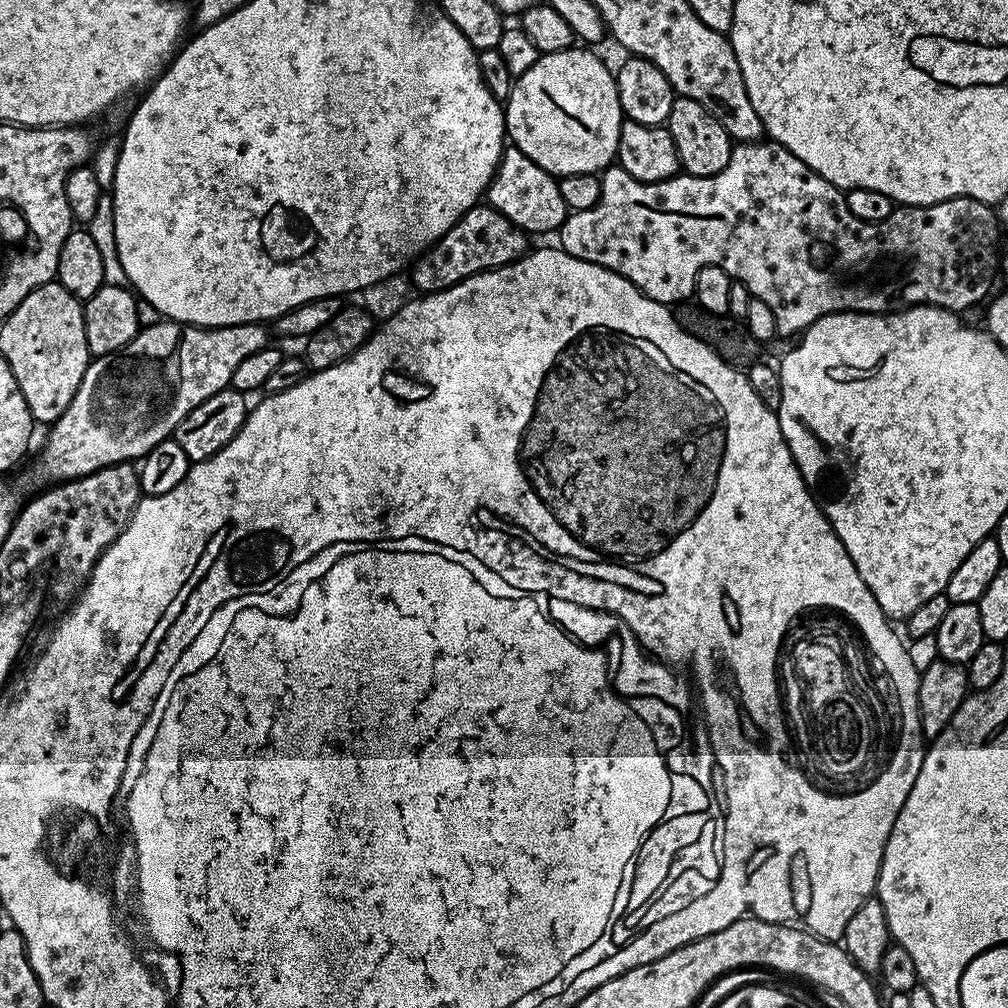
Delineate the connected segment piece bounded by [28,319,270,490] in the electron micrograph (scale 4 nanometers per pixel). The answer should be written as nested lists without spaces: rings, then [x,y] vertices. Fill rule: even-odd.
[[[161,319],[158,324],[141,327],[136,337],[122,350],[114,354],[97,356],[89,363],[86,374],[62,418],[55,420],[47,429],[48,441],[40,452],[40,465],[28,472],[28,484],[32,490],[43,490],[66,480],[89,476],[115,464],[139,461],[154,446],[169,439],[186,414],[206,398],[214,398],[222,389],[229,387],[234,370],[250,354],[269,347],[268,332],[263,323],[235,324],[221,328],[199,328],[193,324],[179,324]]]

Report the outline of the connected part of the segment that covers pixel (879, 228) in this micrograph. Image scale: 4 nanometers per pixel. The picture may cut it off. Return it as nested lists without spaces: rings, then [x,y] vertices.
[[[761,138],[751,142],[740,142],[733,147],[730,154],[730,162],[718,174],[713,176],[689,176],[677,174],[669,180],[647,184],[636,180],[626,170],[619,166],[609,166],[600,176],[600,197],[598,202],[590,210],[572,212],[565,220],[558,233],[559,247],[565,252],[574,254],[574,258],[582,258],[582,262],[594,262],[611,272],[619,272],[620,275],[631,282],[640,292],[645,292],[650,298],[654,298],[660,304],[675,306],[687,301],[696,291],[696,275],[698,270],[706,266],[718,266],[726,270],[733,281],[744,284],[748,288],[748,295],[766,302],[770,310],[774,310],[774,322],[777,333],[781,337],[803,333],[805,328],[818,318],[829,316],[835,312],[871,312],[884,314],[893,307],[892,300],[897,300],[900,308],[910,308],[913,304],[932,304],[936,308],[946,308],[950,312],[963,313],[963,308],[972,308],[984,295],[987,297],[993,291],[992,279],[996,276],[996,259],[1000,256],[1000,231],[1002,225],[998,219],[995,207],[975,200],[959,196],[953,200],[943,200],[937,204],[917,204],[915,206],[896,206],[882,222],[862,222],[850,214],[850,210],[844,201],[845,193],[835,188],[826,178],[822,178],[802,158],[794,158],[790,150],[773,142],[768,138]]]

